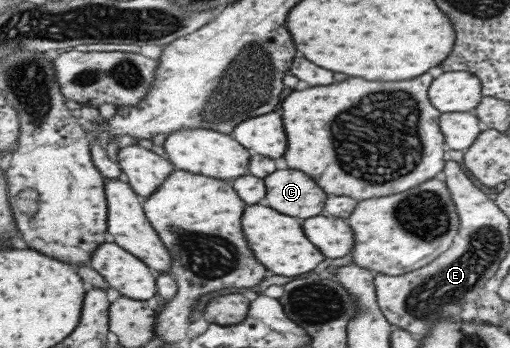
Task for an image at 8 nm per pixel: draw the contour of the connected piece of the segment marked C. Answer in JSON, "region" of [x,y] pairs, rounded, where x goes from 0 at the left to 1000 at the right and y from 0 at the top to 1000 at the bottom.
{"region":[[[553,477],[541,497],[516,514],[525,560],[510,583],[537,589],[549,612],[569,612],[573,624],[608,629],[627,618],[645,575],[643,555],[600,497],[584,486]]]}

